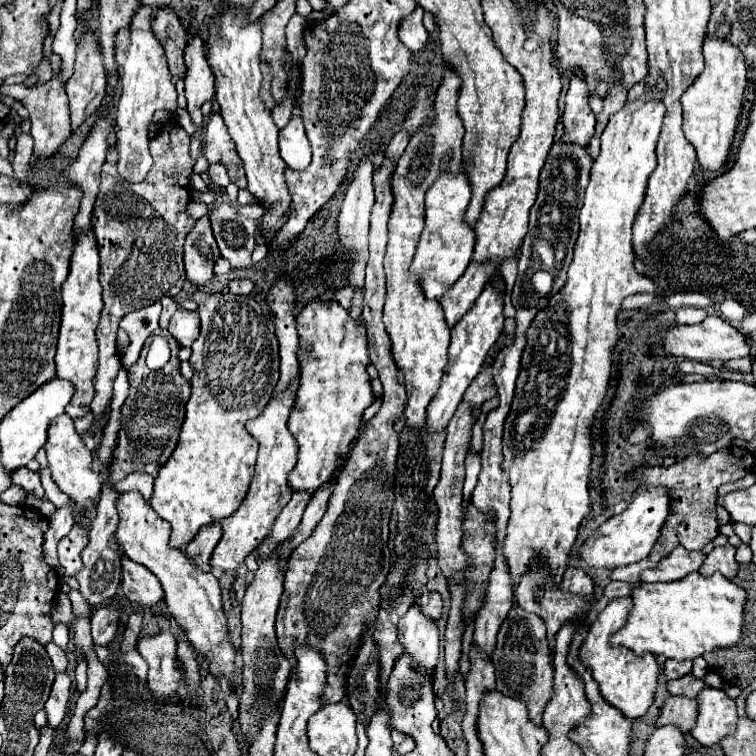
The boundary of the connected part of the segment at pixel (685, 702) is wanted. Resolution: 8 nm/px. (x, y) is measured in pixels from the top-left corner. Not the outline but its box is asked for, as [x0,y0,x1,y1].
[655,697,697,733]

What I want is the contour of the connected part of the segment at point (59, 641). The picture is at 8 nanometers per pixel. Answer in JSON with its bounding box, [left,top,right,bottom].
[52,625,69,651]

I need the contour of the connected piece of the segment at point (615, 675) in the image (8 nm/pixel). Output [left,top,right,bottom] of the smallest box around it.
[579,597,659,721]

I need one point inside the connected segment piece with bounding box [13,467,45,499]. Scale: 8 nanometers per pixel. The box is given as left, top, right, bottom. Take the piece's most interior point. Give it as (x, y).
(31, 482)

